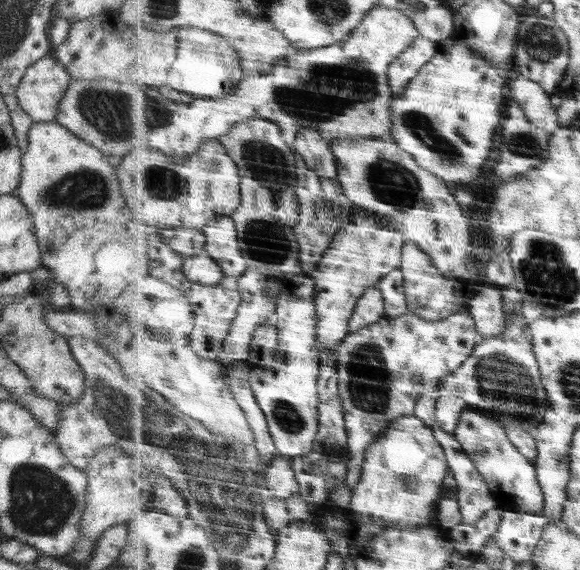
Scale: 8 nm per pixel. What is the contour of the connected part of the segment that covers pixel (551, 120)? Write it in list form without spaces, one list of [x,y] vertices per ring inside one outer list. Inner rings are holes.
[[[521,74],[521,78],[511,86],[511,92],[511,100],[521,104],[529,120],[547,132],[559,132],[562,124],[558,108],[551,104],[551,96],[546,88]]]

